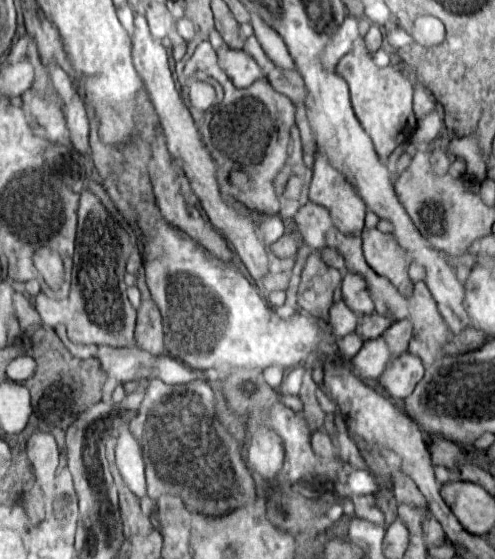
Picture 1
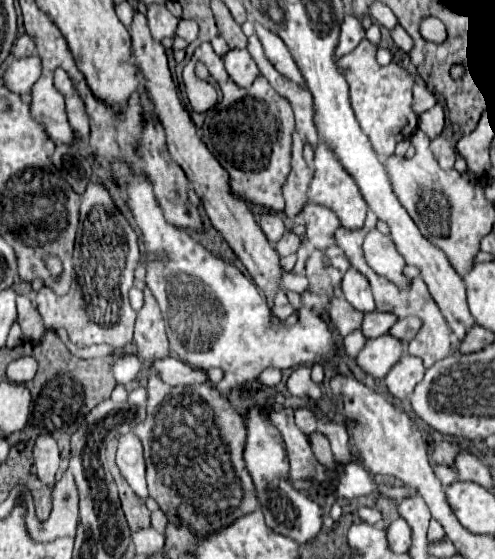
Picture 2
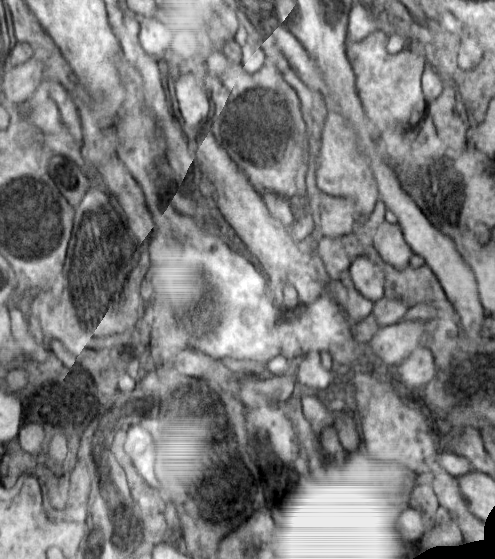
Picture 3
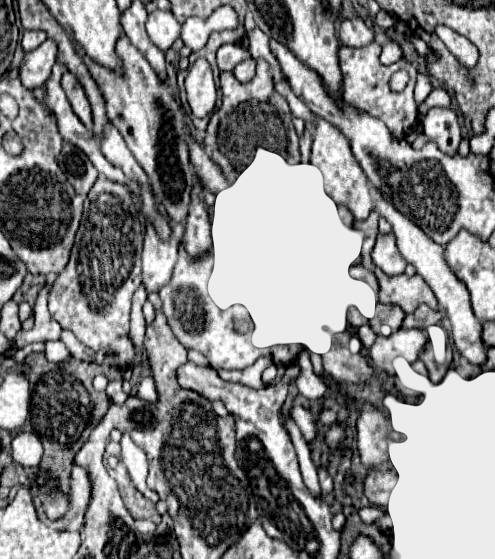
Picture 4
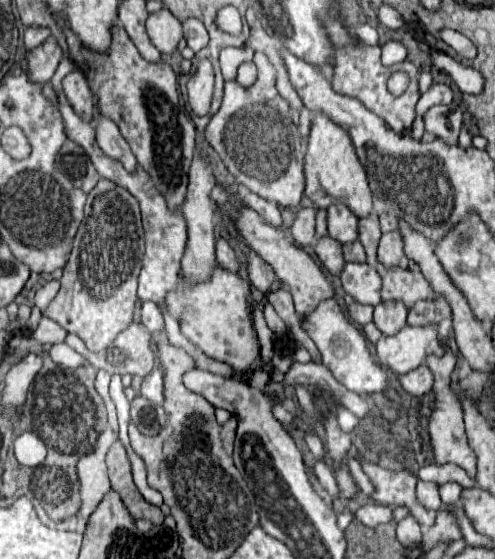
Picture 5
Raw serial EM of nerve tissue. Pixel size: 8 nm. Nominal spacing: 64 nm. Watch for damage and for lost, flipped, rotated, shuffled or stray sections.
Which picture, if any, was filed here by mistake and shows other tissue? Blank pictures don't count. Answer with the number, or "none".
none

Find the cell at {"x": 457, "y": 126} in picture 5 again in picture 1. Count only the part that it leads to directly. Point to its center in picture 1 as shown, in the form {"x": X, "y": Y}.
{"x": 440, "y": 159}

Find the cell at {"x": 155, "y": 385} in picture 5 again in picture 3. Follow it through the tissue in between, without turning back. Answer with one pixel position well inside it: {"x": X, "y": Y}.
{"x": 151, "y": 382}

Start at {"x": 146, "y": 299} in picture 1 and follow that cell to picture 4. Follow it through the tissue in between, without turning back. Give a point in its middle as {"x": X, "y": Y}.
{"x": 192, "y": 466}

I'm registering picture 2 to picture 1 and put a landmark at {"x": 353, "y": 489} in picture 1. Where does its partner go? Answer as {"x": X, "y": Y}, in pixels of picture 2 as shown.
{"x": 353, "y": 489}

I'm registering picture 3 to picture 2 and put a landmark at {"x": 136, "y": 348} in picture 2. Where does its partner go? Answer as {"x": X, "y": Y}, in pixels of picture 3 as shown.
{"x": 144, "y": 337}

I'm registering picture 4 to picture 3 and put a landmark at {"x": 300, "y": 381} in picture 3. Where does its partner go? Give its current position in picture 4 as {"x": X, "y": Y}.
{"x": 292, "y": 392}

